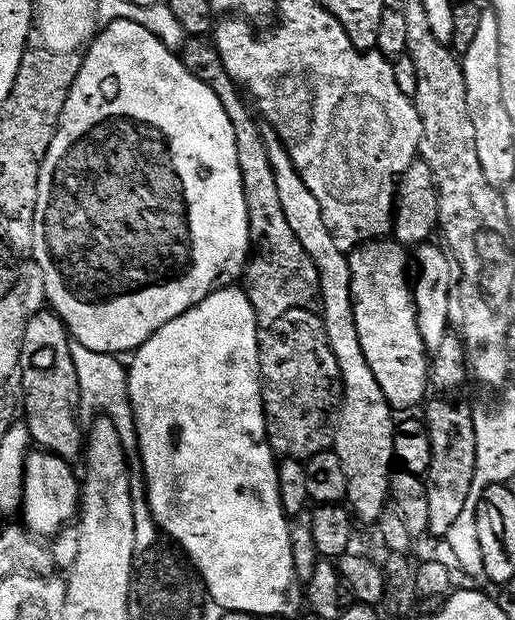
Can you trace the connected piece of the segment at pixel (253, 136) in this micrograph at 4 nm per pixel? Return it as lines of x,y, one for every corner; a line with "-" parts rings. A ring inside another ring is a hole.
190,38
181,48
179,58
181,64
192,75
199,77
199,81
203,81
203,85
207,85
215,93
215,97
221,99
223,109
227,109
227,117
231,117
231,125
235,129
239,173
243,177
243,189
249,210
249,234
255,248
255,254
243,272
243,280
245,279
243,290
251,301
251,309
255,309
258,328
264,329
275,325
275,321
279,321
283,313
291,313
295,309
317,311
320,308
321,293
321,282
316,278
317,268
307,257
303,245
299,245
295,233
291,233
291,225
287,225
287,217
283,214
283,204
279,201
279,189
275,186
275,175
271,169
263,131
257,128
258,120
250,104
243,98
233,78
223,69
219,53
208,38

